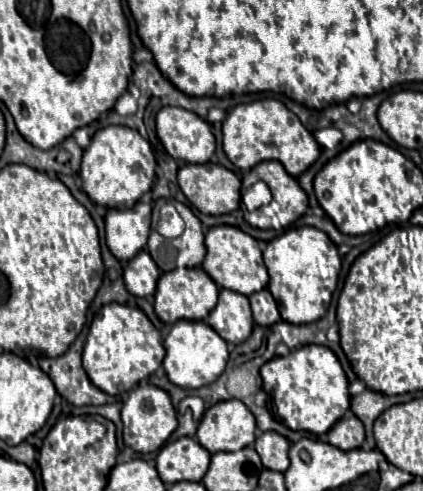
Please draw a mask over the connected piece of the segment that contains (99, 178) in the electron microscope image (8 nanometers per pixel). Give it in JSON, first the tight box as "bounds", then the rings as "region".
{"bounds":[81,126,155,208],"region":[[[107,126],[95,132],[91,144],[83,152],[81,180],[85,194],[107,208],[133,206],[147,190],[151,190],[155,178],[155,156],[149,142],[133,128]]]}

